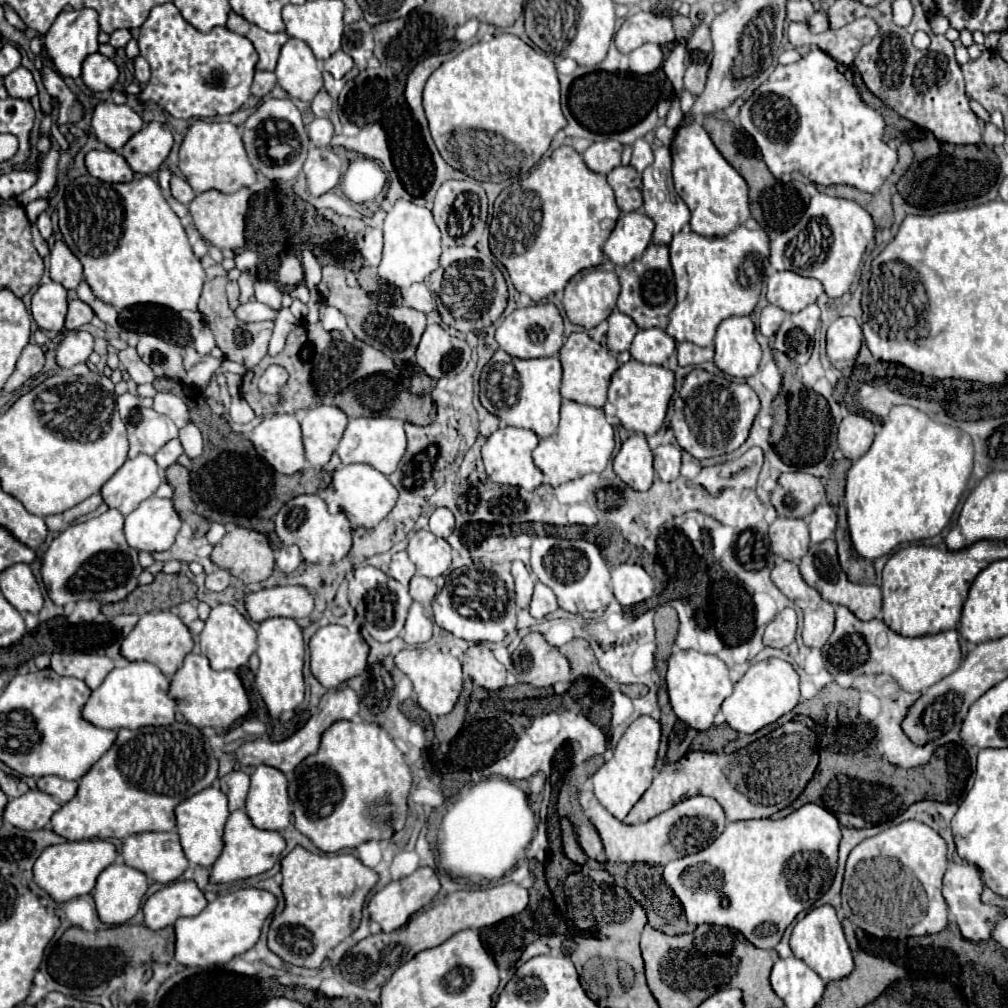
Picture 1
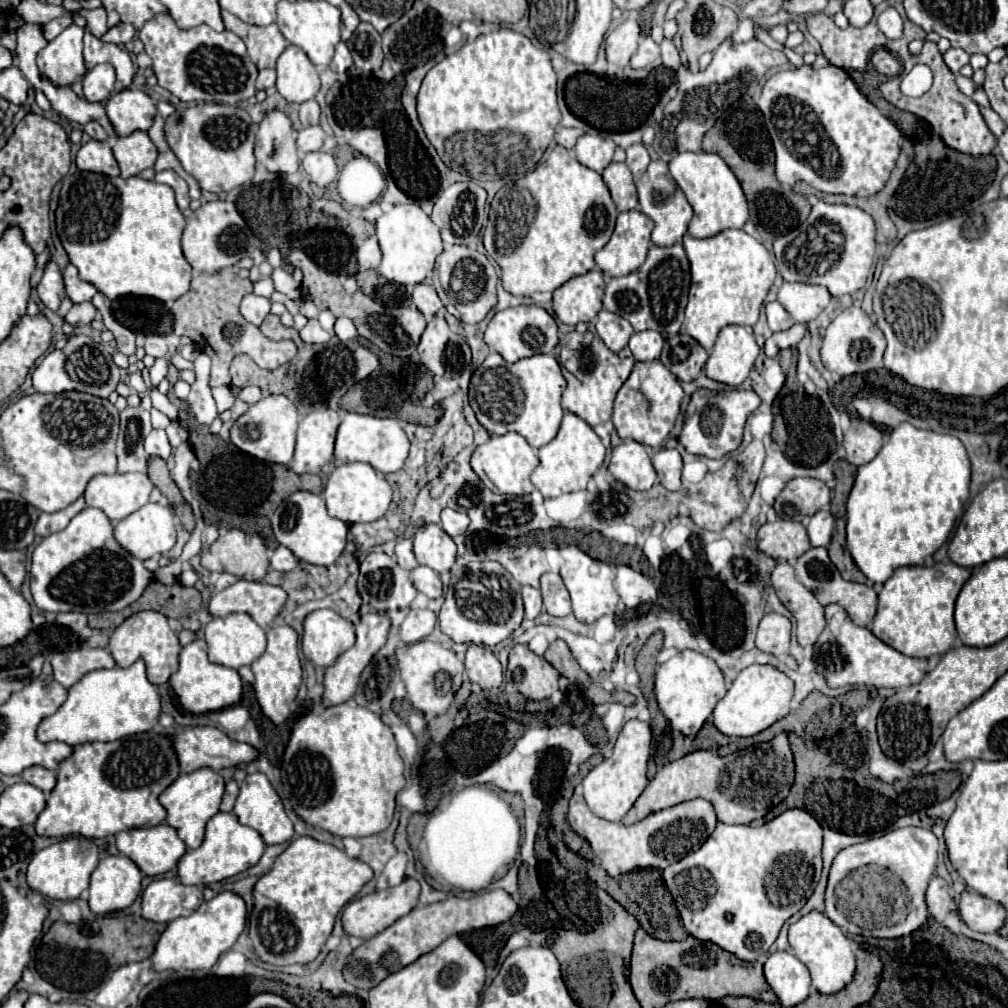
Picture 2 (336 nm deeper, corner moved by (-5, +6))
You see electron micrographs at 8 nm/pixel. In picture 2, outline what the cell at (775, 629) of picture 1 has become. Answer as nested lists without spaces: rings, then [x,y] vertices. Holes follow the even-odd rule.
[[[769,613],[759,623],[755,645],[757,649],[779,657],[789,653],[789,639],[791,639],[791,621],[783,615]]]

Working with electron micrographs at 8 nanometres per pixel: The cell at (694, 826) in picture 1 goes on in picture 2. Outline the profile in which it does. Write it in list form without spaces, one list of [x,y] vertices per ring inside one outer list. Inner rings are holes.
[[[581,785],[575,787],[575,793],[569,801],[567,821],[577,835],[589,841],[589,845],[593,847],[595,855],[601,861],[601,867],[611,877],[619,877],[623,873],[629,873],[635,869],[647,869],[647,867],[665,869],[667,865],[677,863],[689,849],[699,849],[703,841],[713,833],[715,823],[717,823],[713,805],[707,803],[705,799],[685,801],[675,807],[651,813],[649,817],[645,817],[643,821],[635,825],[611,823],[611,821],[599,819],[597,815],[591,815],[581,795]]]

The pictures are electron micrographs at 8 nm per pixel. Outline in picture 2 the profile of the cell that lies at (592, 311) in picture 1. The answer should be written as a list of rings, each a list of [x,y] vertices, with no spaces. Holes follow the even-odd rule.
[[[597,267],[591,269],[585,275],[569,279],[567,283],[563,283],[561,287],[557,287],[553,291],[553,313],[555,313],[555,317],[561,323],[565,323],[565,325],[577,325],[581,321],[585,321],[585,323],[595,321],[595,315],[603,309],[603,303],[601,303],[601,299],[603,299],[603,287],[605,287],[603,273]]]

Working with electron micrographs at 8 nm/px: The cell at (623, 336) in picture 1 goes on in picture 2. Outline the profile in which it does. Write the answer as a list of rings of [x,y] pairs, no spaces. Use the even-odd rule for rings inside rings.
[[[605,309],[599,311],[595,327],[597,327],[597,335],[613,353],[619,353],[621,349],[625,349],[629,343],[629,337],[633,335],[631,323],[627,323],[621,315],[615,315]]]

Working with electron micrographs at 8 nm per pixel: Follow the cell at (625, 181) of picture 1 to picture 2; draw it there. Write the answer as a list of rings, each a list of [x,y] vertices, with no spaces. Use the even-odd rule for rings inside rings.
[[[611,163],[603,171],[603,181],[611,191],[611,197],[617,205],[617,211],[637,209],[637,191],[633,183],[633,175],[625,163]]]

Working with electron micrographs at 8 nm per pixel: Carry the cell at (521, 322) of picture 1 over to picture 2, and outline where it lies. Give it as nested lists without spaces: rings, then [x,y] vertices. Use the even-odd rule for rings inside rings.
[[[519,305],[497,311],[485,329],[485,343],[491,351],[497,351],[507,363],[515,363],[519,359],[537,355],[537,353],[553,353],[557,345],[557,323],[555,319],[537,305]]]

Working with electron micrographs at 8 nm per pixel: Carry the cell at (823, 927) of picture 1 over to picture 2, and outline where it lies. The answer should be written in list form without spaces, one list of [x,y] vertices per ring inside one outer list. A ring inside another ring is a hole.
[[[811,911],[803,915],[797,923],[789,925],[789,945],[797,959],[801,959],[811,973],[811,987],[823,995],[831,995],[841,991],[853,981],[855,973],[855,953],[851,949],[851,939],[843,935],[843,931],[831,923],[823,913]]]

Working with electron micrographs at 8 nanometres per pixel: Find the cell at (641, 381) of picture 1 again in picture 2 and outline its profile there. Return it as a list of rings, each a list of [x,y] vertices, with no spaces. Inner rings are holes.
[[[659,359],[635,363],[629,379],[619,389],[613,407],[613,425],[617,435],[621,439],[633,439],[641,445],[661,447],[661,443],[667,439],[669,431],[675,425],[683,397],[685,393],[679,381],[675,379],[675,375],[671,375],[671,371],[667,371],[667,367]]]

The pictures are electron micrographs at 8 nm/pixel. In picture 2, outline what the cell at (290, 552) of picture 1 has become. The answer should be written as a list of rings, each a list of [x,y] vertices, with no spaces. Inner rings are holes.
[[[277,547],[275,551],[271,551],[271,567],[277,571],[291,571],[297,567],[297,563],[299,559],[295,559],[295,555],[287,551],[287,547]]]

